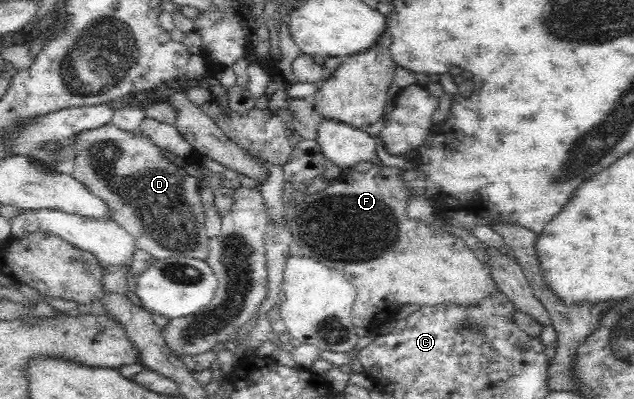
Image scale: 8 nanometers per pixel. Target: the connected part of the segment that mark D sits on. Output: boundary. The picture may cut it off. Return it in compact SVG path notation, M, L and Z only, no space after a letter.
M111 121L102 127L81 132L73 146L76 153L72 174L74 179L102 199L108 206L111 219L134 238L137 249L150 253L155 259L166 259L172 255L207 259L211 239L206 234L206 213L201 201L198 178L186 172L180 167L180 163L170 163L162 148L139 129L136 133L130 133Z

